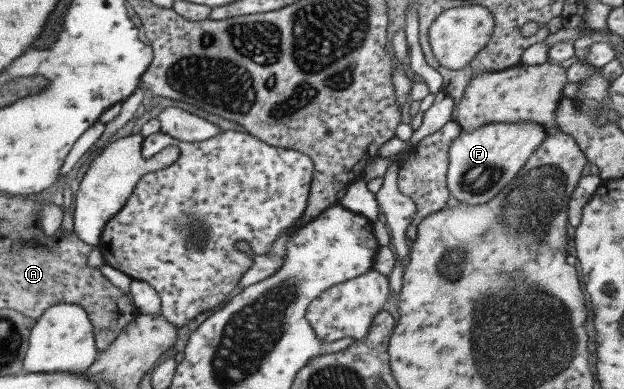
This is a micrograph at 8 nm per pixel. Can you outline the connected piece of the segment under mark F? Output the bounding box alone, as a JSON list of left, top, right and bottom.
[449,122,546,205]

